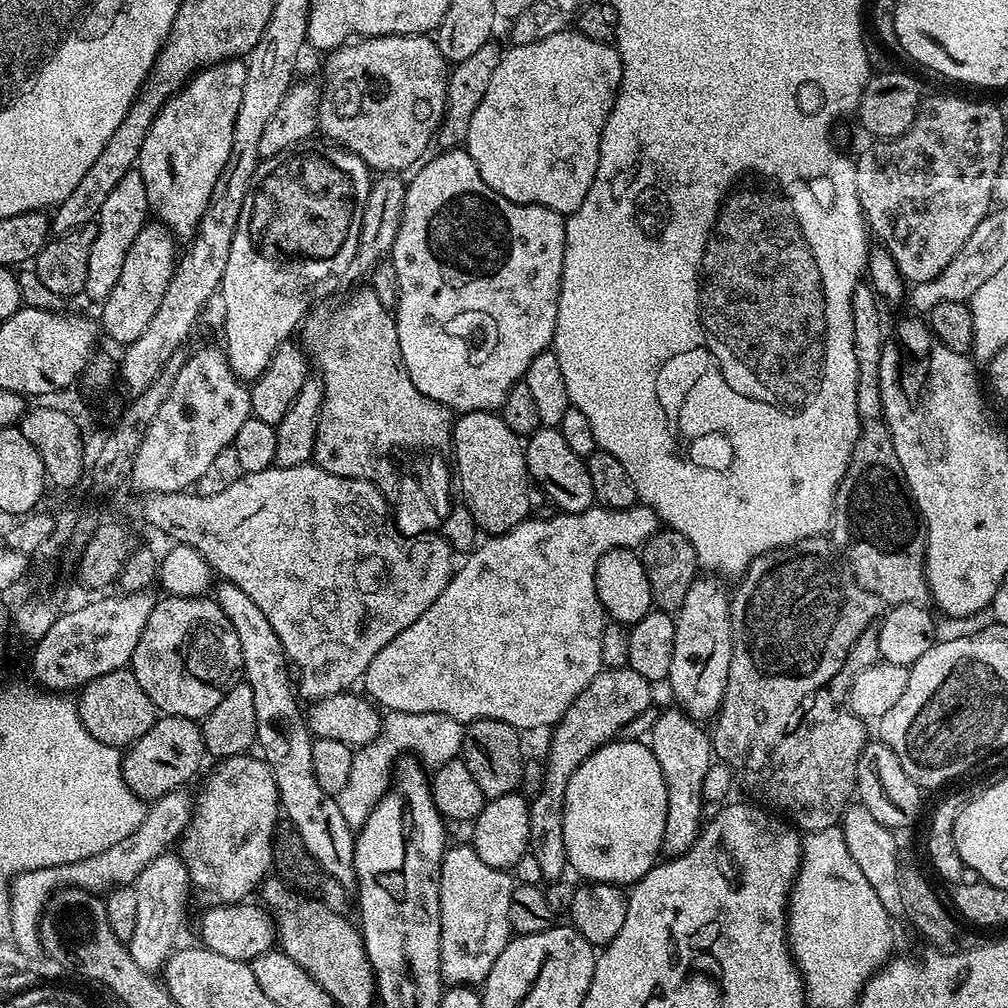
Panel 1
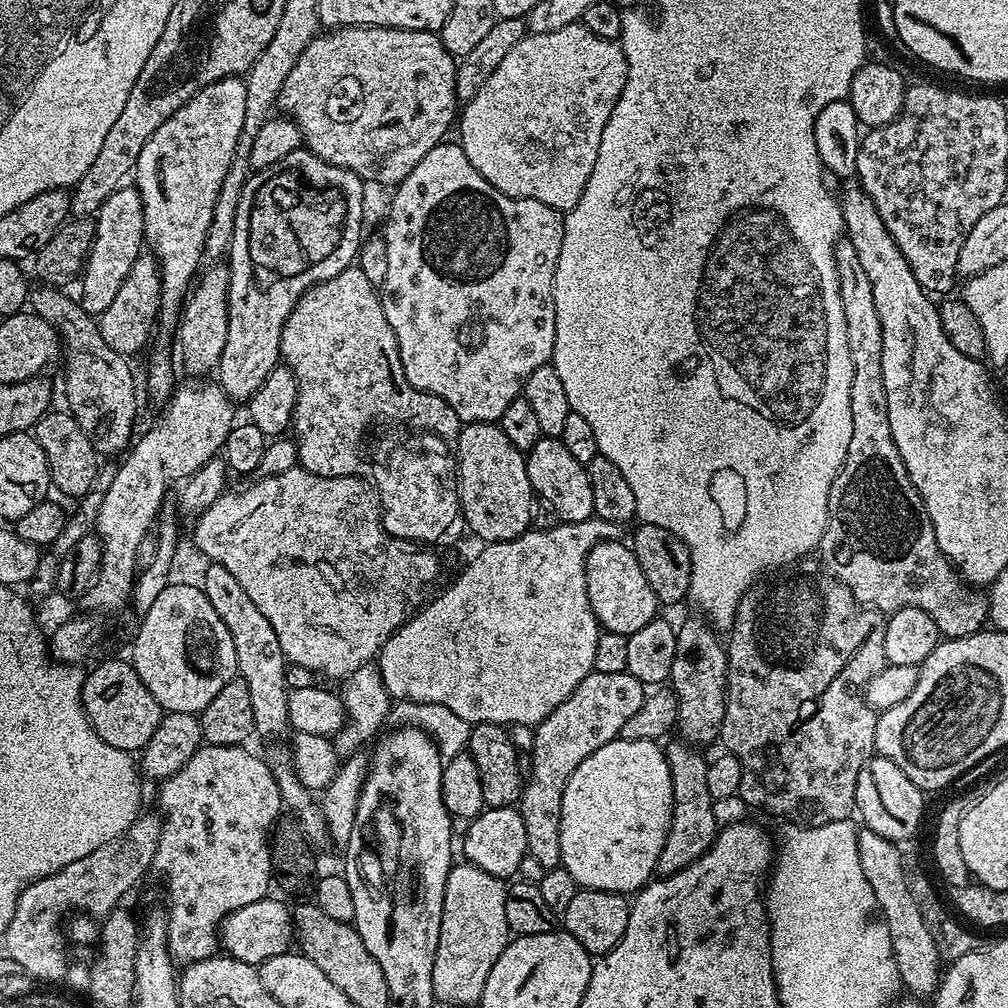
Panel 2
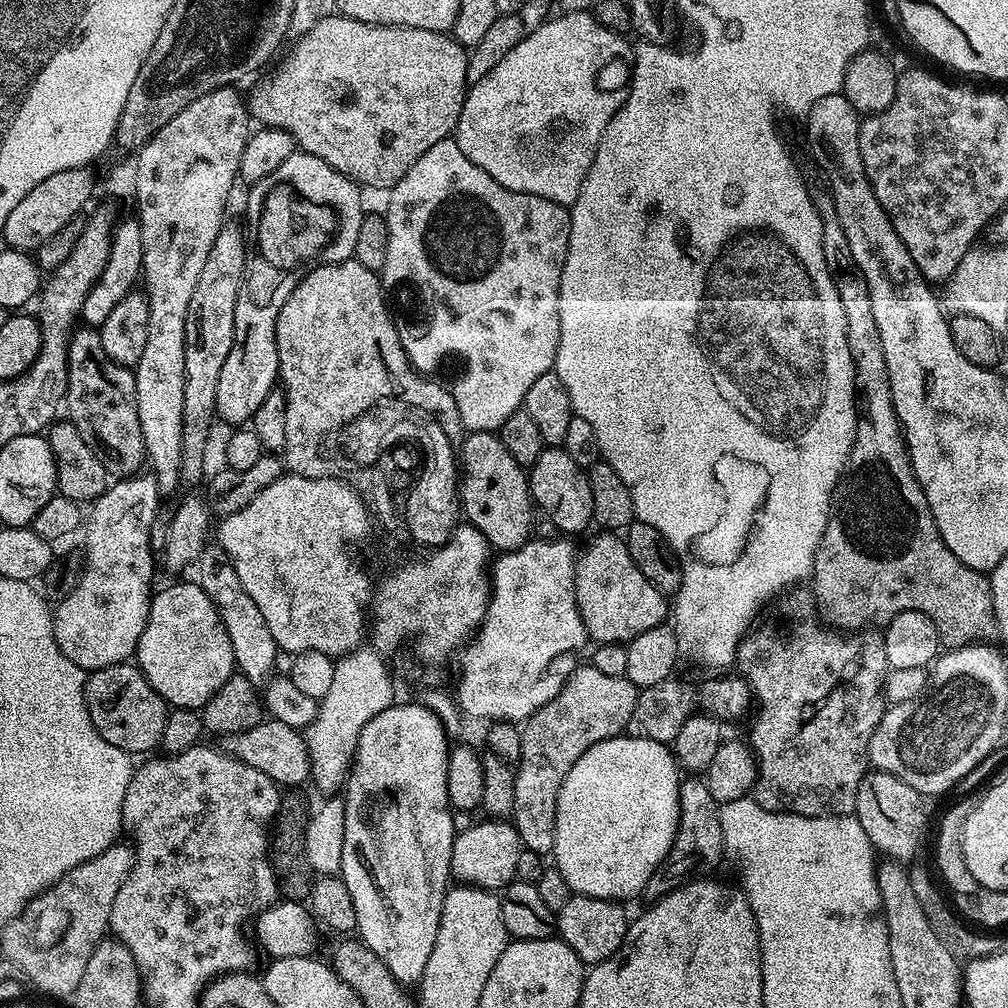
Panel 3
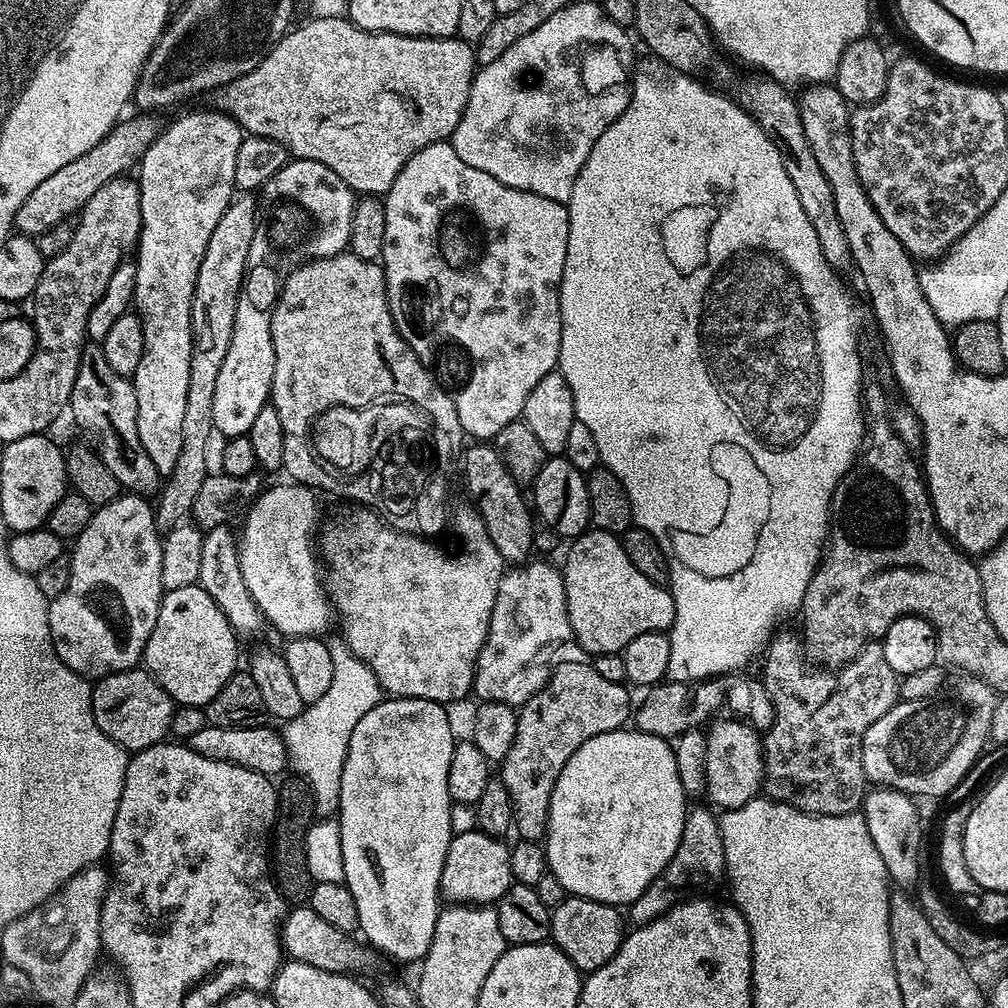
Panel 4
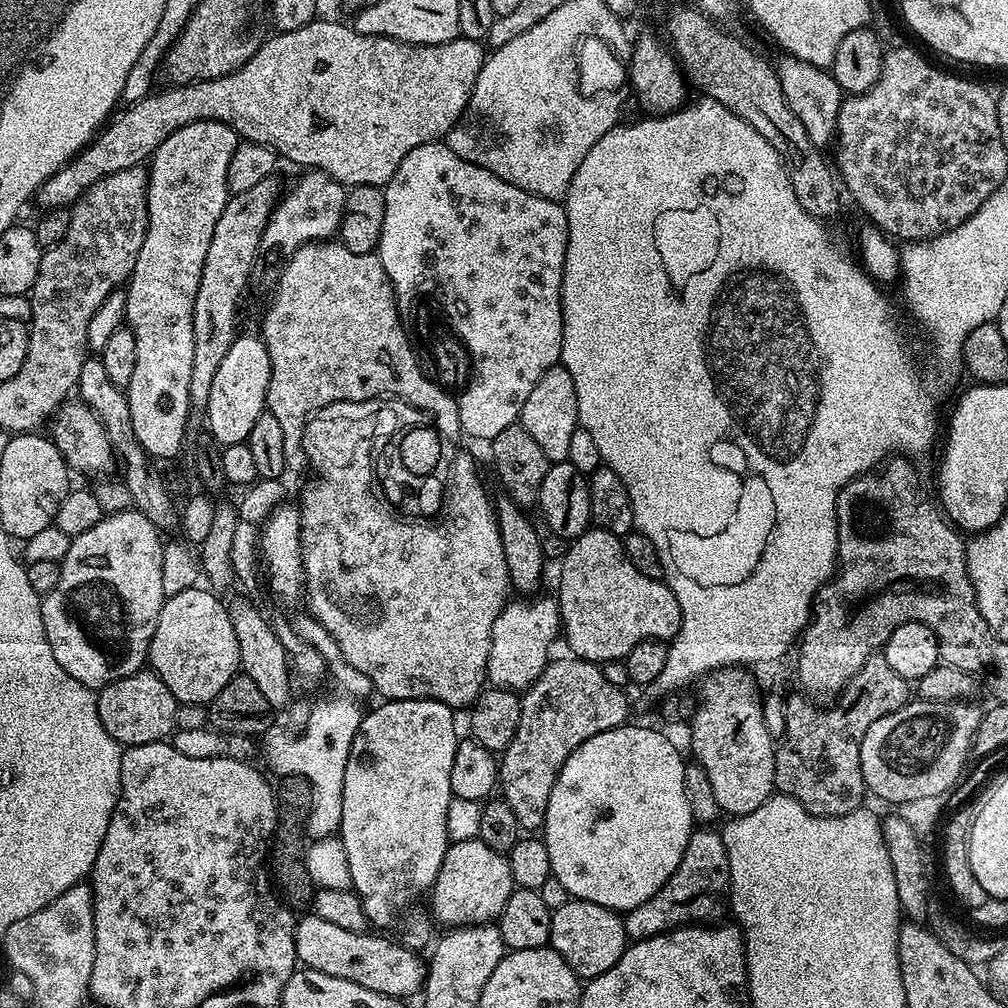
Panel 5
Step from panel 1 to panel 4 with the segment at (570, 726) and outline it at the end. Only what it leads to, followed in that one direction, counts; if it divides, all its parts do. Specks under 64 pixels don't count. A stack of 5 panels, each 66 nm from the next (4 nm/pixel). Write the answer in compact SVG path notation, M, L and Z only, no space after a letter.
M568 660L565 664L560 664L552 672L552 677L547 681L546 679L541 683L539 690L533 694L529 700L524 704L519 705L518 708L518 730L514 734L514 746L510 746L510 754L506 754L506 758L499 765L500 772L498 772L499 779L503 780L506 790L510 794L510 802L512 803L512 823L514 825L514 832L521 840L535 840L537 842L543 841L548 834L548 815L550 814L550 794L554 790L554 782L558 782L558 774L562 774L562 766L566 766L566 762L570 762L570 754L574 754L574 750L578 750L578 746L582 746L582 742L590 742L590 738L594 738L598 734L606 734L607 732L619 732L625 727L624 724L629 723L630 717L634 712L634 700L628 697L629 689L624 684L618 682L609 682L607 678L601 678L598 670L594 670L591 663L585 662L583 664L580 660Z

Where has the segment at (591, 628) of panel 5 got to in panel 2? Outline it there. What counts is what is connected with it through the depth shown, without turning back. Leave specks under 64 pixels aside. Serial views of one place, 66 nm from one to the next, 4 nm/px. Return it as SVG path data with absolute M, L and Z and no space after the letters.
M603 540L590 550L584 563L586 594L590 598L590 610L603 631L630 637L642 630L646 622L657 619L658 601L631 547L618 541Z

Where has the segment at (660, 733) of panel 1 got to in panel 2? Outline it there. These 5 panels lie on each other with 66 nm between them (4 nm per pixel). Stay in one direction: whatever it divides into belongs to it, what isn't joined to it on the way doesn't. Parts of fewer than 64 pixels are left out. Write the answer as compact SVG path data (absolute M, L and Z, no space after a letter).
M676 738L672 745L664 748L664 757L672 771L672 821L666 834L666 842L662 846L662 854L658 854L655 875L669 876L694 862L712 845L718 831L718 822L714 818L713 798L710 786L706 786L706 774L709 761L699 756L693 745Z

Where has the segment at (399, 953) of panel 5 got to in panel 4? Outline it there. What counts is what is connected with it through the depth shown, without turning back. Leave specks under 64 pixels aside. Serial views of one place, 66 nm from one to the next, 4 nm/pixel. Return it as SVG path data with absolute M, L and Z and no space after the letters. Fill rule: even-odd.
M296 906L285 915L279 929L280 943L289 957L303 964L318 966L318 970L341 974L368 972L376 964L377 953L367 943L353 938L342 930L334 930L330 922L318 918L311 906ZM360 943L360 944L359 944ZM289 952L289 953L288 953Z

